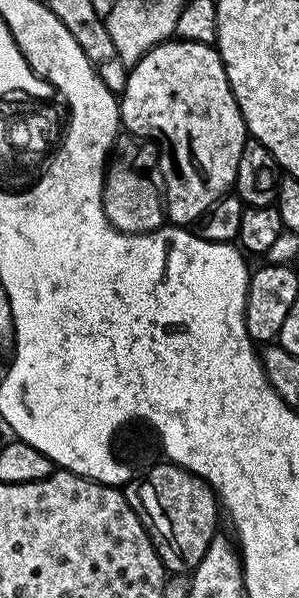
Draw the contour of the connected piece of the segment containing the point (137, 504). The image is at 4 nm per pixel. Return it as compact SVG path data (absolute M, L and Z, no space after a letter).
M163 464L146 470L140 482L138 477L135 484L123 486L122 492L146 527L165 570L172 575L188 575L198 567L206 555L206 547L217 536L218 502L212 488L201 477L180 465Z

